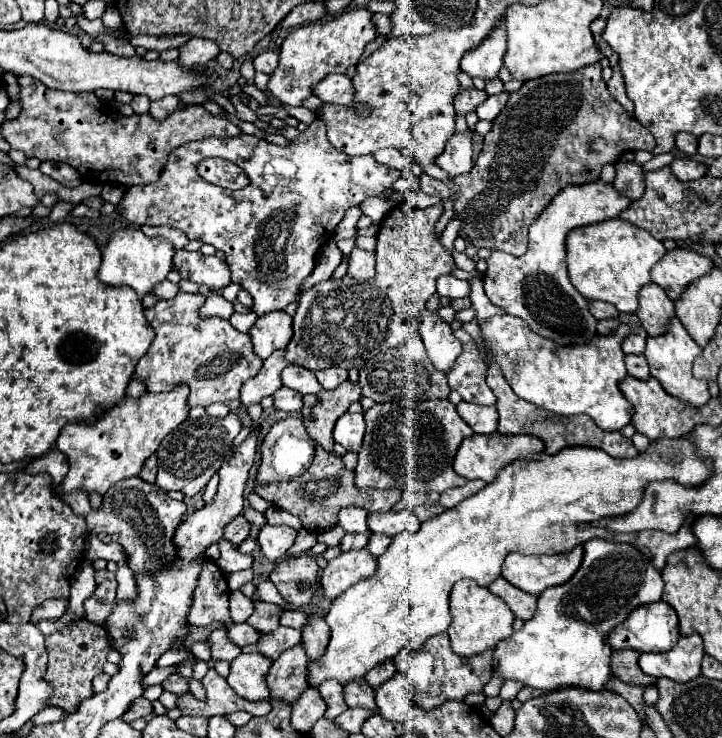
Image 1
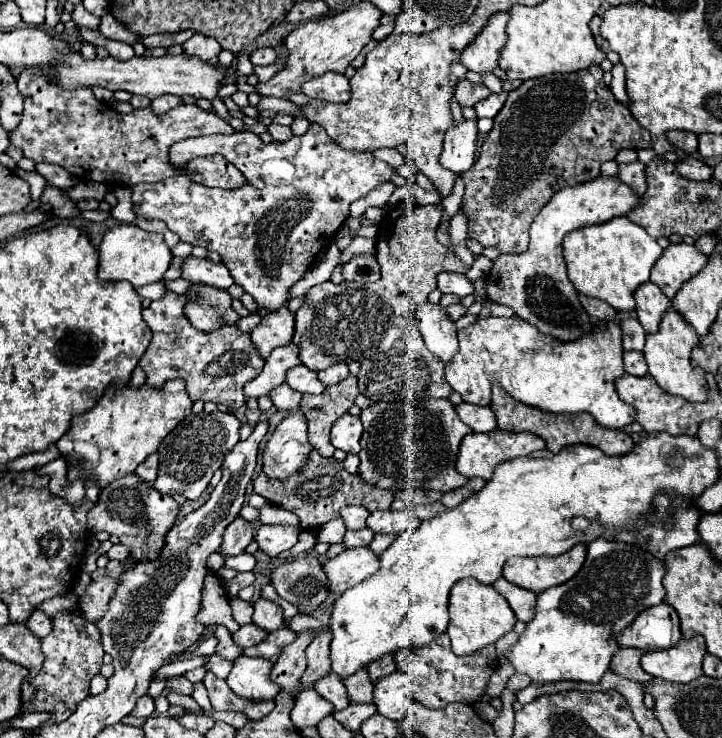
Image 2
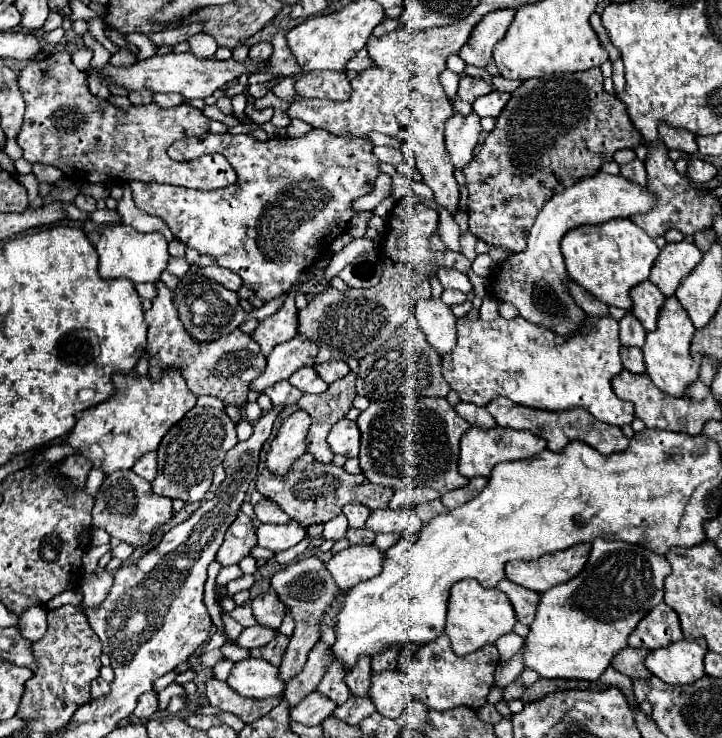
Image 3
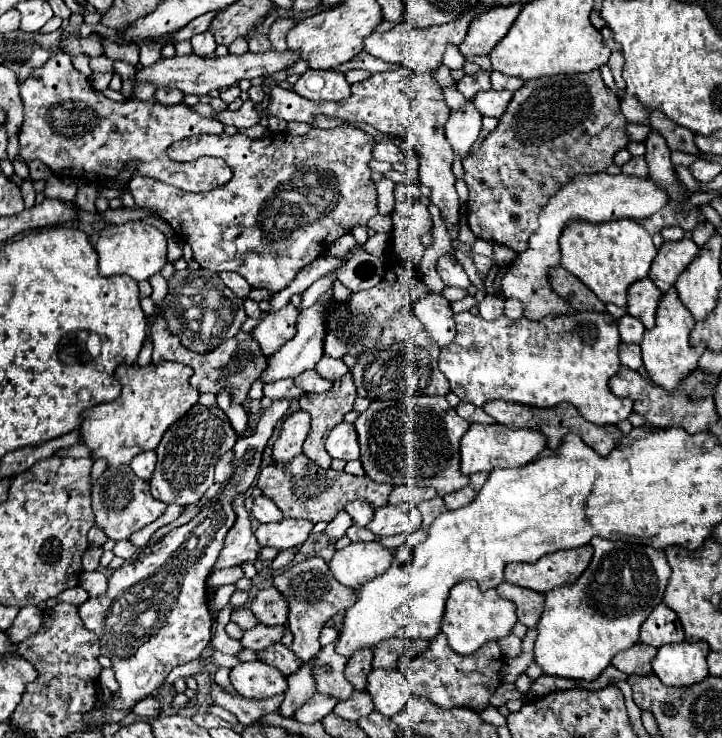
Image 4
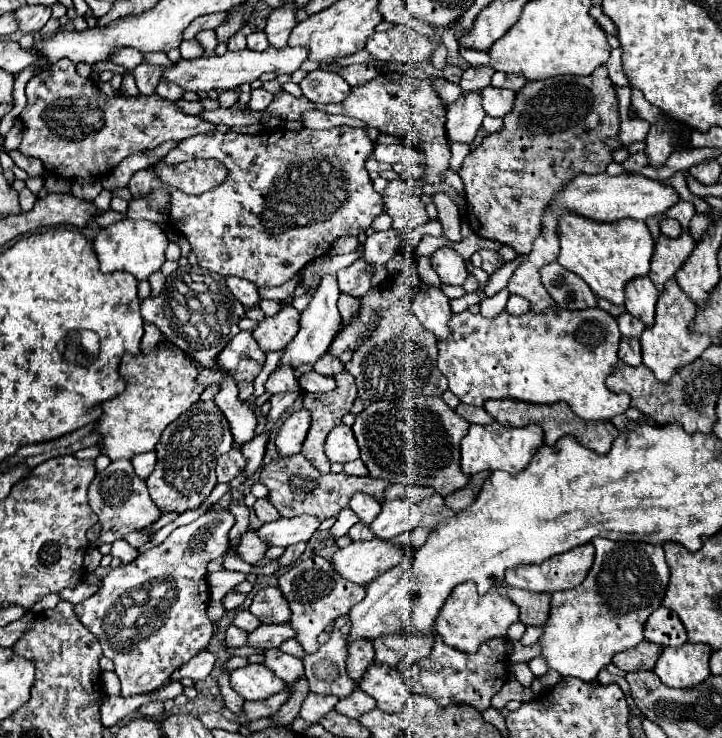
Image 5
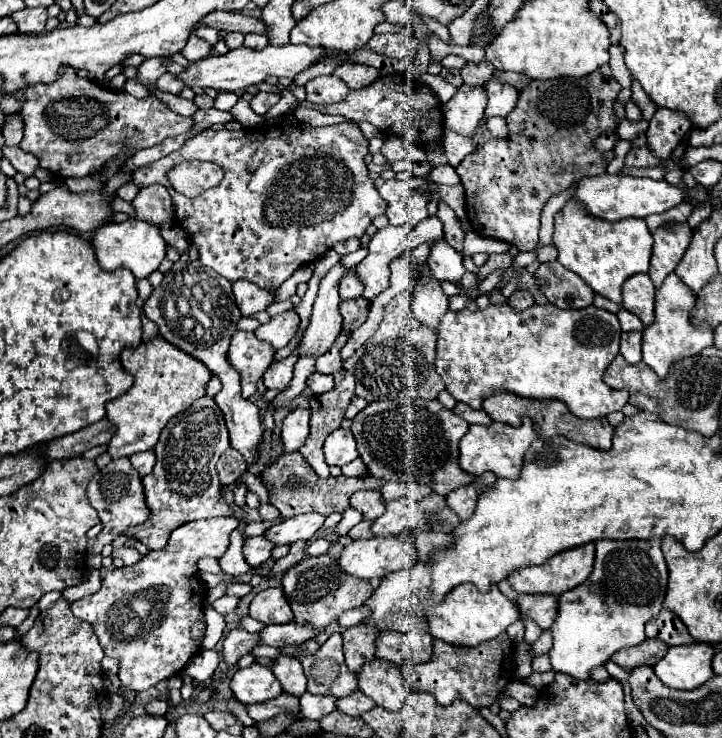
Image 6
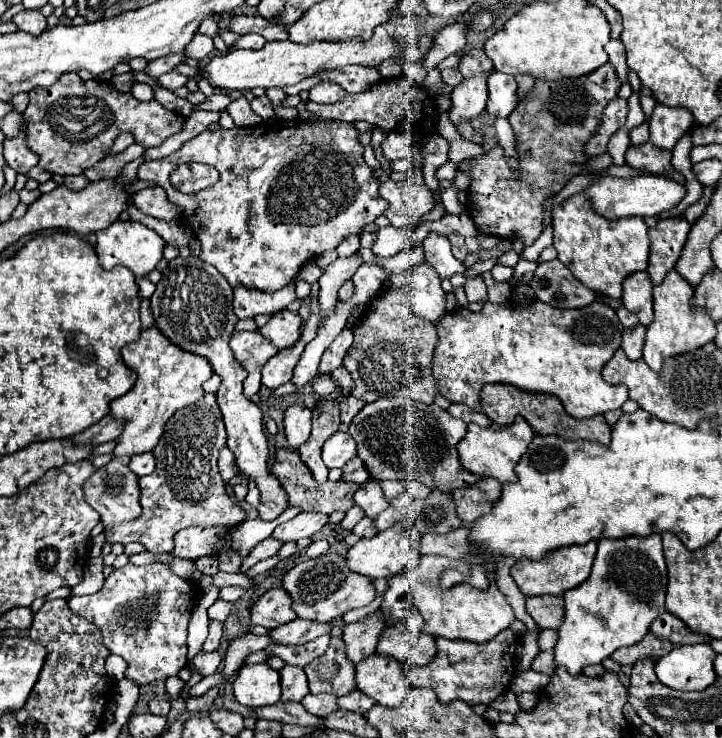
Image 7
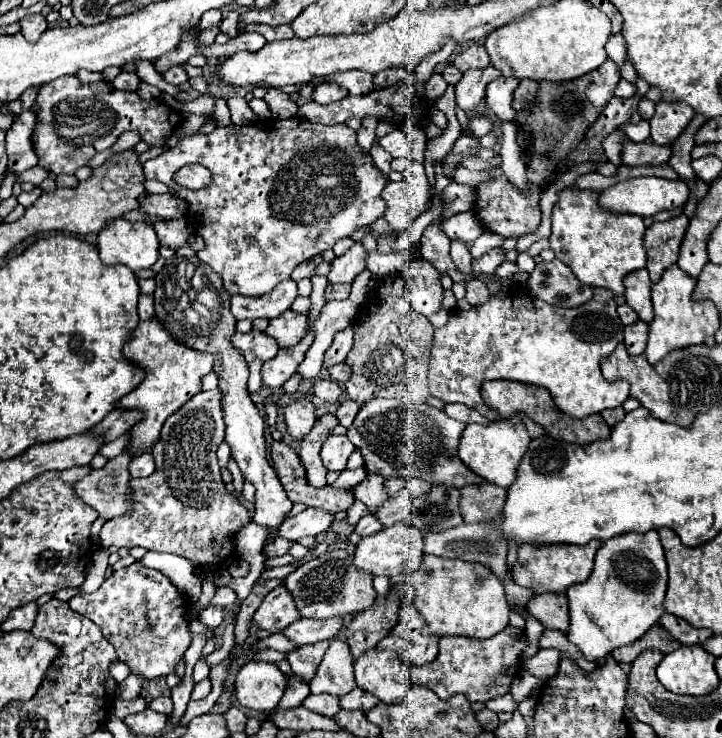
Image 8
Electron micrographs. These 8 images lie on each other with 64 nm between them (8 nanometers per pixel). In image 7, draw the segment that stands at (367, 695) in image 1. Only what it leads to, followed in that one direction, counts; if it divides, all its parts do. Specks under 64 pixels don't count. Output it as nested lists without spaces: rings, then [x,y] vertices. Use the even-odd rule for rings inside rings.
[[[382,610],[368,614],[366,618],[362,618],[358,622],[346,624],[342,638],[346,642],[348,658],[354,664],[358,664],[366,656],[372,656],[384,628],[386,628],[386,616],[382,614]]]

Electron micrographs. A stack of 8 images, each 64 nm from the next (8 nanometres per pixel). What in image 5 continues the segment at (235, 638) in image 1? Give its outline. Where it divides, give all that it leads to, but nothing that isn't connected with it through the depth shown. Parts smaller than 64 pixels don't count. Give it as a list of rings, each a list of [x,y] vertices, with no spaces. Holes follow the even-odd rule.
[[[262,624],[258,626],[254,632],[248,634],[248,646],[256,646],[256,648],[278,648],[284,640],[294,638],[296,632],[290,624],[280,624],[280,626],[270,626],[270,624]]]

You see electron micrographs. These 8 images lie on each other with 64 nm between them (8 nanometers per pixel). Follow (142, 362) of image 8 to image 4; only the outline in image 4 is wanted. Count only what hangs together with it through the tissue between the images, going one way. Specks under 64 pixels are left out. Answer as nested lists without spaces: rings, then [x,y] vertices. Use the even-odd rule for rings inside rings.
[[[178,362],[160,364],[120,364],[116,370],[122,382],[122,394],[114,402],[96,404],[90,412],[84,412],[84,422],[80,426],[84,444],[93,447],[92,458],[106,458],[108,466],[130,464],[134,456],[146,450],[156,450],[166,428],[170,428],[180,416],[184,416],[198,402],[198,388],[190,386],[192,368]]]

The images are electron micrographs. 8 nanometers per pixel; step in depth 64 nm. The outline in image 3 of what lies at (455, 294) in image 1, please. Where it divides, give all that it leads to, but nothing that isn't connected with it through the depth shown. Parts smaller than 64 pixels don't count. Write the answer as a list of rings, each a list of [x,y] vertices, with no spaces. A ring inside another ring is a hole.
[[[438,268],[438,278],[442,282],[444,288],[452,288],[452,290],[460,290],[464,294],[468,294],[472,290],[472,284],[468,280],[466,274],[462,272],[456,272],[454,268]]]

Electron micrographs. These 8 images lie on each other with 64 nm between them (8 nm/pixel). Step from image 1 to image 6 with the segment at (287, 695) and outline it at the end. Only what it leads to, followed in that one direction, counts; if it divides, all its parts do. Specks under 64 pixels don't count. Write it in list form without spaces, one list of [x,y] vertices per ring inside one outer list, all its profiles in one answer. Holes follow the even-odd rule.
[[[322,554],[322,556],[316,556],[316,558],[306,558],[306,560],[298,562],[296,566],[292,566],[284,574],[282,586],[284,586],[286,598],[290,600],[294,620],[298,624],[308,622],[318,630],[324,630],[342,612],[362,606],[374,592],[374,588],[372,588],[372,584],[368,580],[360,580],[356,576],[346,574],[338,566],[336,560],[334,560],[334,570],[332,570],[332,558],[328,554]]]

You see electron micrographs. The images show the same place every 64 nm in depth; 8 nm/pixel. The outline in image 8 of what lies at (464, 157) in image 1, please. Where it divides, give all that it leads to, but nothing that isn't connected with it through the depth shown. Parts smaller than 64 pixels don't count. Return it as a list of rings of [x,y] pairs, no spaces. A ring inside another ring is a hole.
[[[492,64],[482,70],[464,72],[460,82],[456,84],[456,104],[466,112],[474,110],[484,100],[488,82],[492,82],[498,76],[500,76],[500,72]]]

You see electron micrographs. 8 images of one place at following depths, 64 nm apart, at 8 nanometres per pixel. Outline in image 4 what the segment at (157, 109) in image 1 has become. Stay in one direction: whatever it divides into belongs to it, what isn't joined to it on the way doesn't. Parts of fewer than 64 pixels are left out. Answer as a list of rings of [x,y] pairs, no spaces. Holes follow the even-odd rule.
[[[158,88],[154,96],[156,96],[156,98],[158,98],[158,102],[160,102],[160,104],[164,104],[164,106],[180,104],[180,102],[182,102],[182,98],[184,98],[184,94],[182,94],[180,90],[176,90],[176,88]]]

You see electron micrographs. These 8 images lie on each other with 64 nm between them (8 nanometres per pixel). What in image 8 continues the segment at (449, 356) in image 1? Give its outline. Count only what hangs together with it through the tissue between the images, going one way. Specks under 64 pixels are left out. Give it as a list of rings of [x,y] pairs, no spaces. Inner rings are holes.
[[[422,258],[410,260],[406,270],[402,272],[402,278],[406,282],[404,292],[408,300],[414,304],[416,312],[428,318],[440,310],[442,302],[440,272],[428,260]]]

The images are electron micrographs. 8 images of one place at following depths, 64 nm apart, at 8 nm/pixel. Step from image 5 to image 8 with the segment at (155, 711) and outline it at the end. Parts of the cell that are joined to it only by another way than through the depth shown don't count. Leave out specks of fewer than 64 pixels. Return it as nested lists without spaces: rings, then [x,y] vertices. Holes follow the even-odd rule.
[[[160,696],[150,702],[150,708],[154,708],[156,712],[164,712],[168,716],[173,710],[173,702],[169,696]]]

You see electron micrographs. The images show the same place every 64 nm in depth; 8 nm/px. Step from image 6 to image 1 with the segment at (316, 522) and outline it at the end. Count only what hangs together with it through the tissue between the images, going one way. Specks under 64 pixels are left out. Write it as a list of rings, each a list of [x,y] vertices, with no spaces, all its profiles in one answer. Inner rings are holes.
[[[264,524],[258,534],[260,550],[268,560],[280,560],[286,554],[286,550],[294,544],[294,540],[296,540],[296,530],[288,526]]]

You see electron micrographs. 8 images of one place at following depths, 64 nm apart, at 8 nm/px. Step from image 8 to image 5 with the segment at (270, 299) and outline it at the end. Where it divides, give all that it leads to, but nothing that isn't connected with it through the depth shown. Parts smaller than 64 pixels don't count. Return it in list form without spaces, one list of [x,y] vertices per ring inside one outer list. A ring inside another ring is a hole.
[[[226,278],[230,292],[236,296],[236,300],[248,310],[248,308],[256,308],[260,304],[260,294],[256,284],[252,284],[250,280],[242,280],[242,278]]]

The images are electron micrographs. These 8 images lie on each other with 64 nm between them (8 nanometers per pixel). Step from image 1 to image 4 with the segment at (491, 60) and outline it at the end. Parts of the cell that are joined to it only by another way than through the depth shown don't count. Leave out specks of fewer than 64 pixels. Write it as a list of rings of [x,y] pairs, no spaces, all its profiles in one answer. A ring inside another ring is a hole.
[[[514,2],[508,6],[488,8],[486,12],[478,14],[478,18],[472,20],[466,38],[458,46],[464,56],[470,54],[490,54],[490,50],[506,36],[514,20],[518,18],[522,10],[522,2]]]

